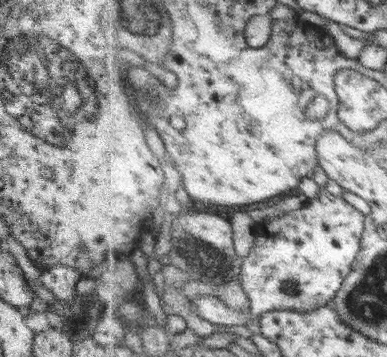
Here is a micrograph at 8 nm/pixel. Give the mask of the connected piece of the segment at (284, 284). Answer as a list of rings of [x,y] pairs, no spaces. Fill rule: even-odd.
[[[325,186],[319,197],[310,199],[304,208],[267,223],[261,228],[252,249],[244,256],[240,281],[252,301],[253,319],[247,327],[254,334],[262,334],[261,318],[264,313],[274,311],[312,312],[321,306],[332,305],[346,279],[353,273],[357,257],[362,251],[365,233],[365,213],[357,211],[343,196],[333,195]]]

